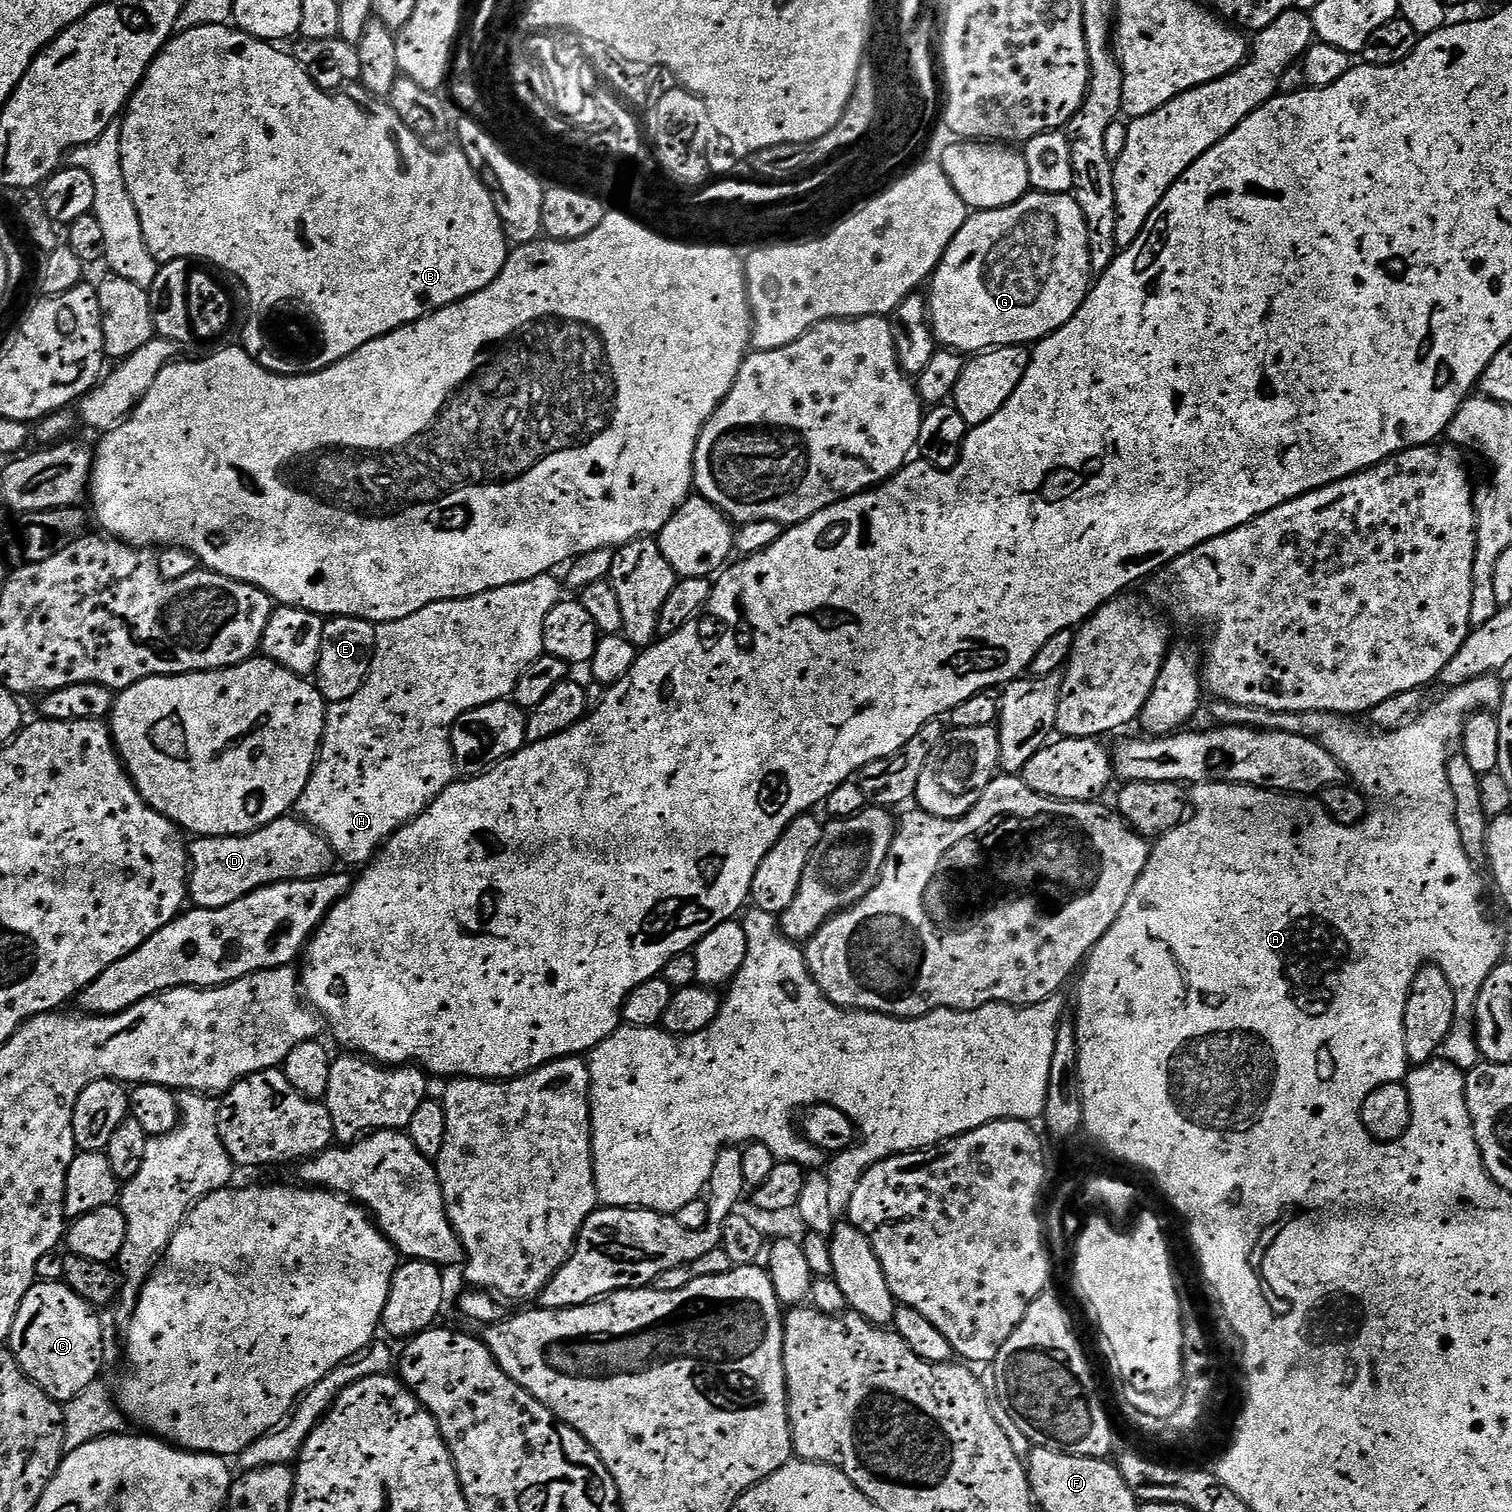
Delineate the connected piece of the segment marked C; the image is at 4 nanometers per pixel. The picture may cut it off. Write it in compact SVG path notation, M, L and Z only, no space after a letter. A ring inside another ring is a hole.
M37 1282L22 1298L18 1318L14 1318L10 1351L25 1374L46 1394L50 1394L50 1398L61 1402L73 1400L101 1375L100 1367L104 1364L104 1328L96 1312L93 1305L74 1294L74 1290L70 1290L63 1282Z

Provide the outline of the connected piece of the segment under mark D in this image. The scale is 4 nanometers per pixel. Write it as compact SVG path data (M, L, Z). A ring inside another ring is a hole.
M289 814L245 836L193 839L188 894L195 907L221 908L230 902L238 902L238 898L254 890L265 888L267 884L283 880L315 880L333 867L332 860L332 847L323 835L312 824Z

